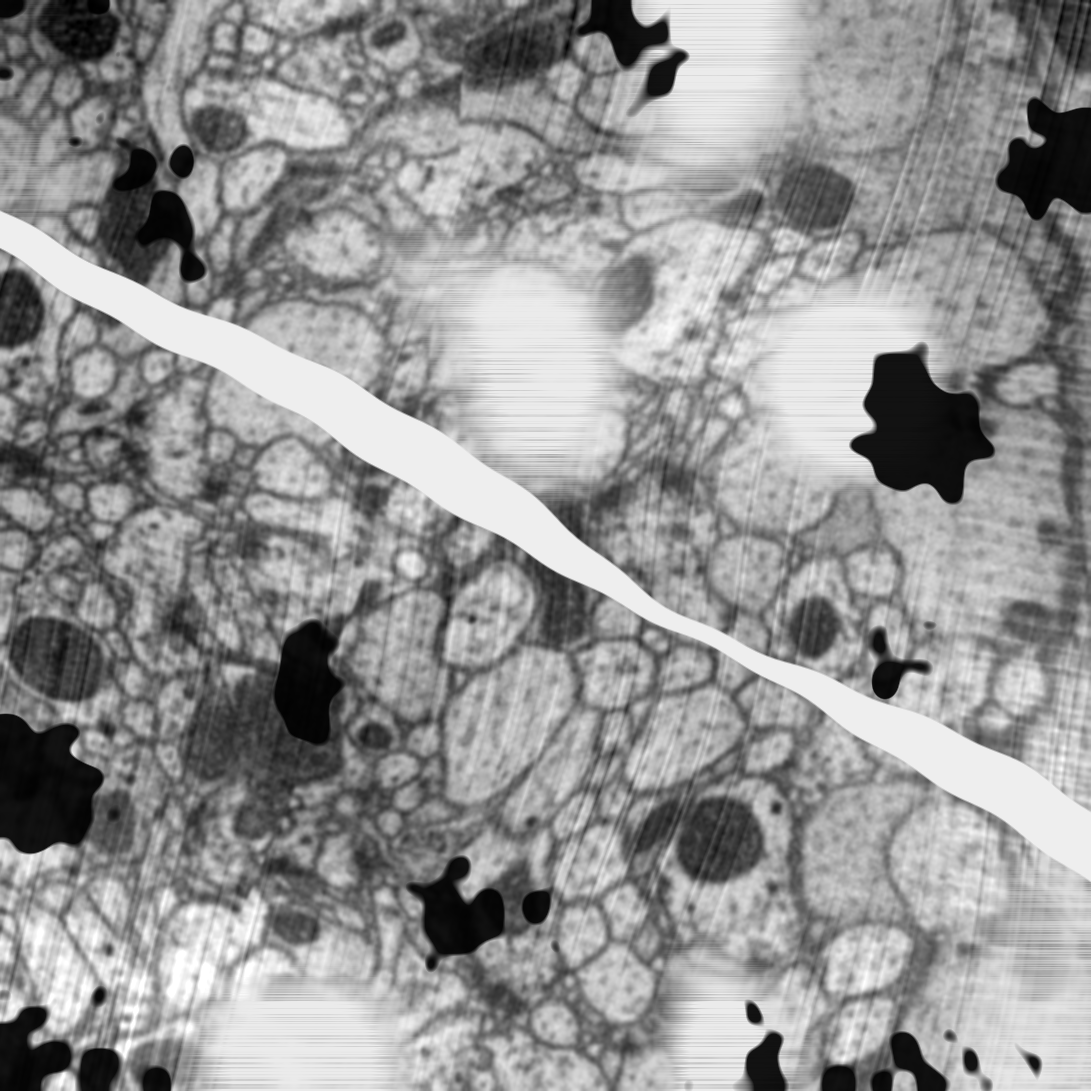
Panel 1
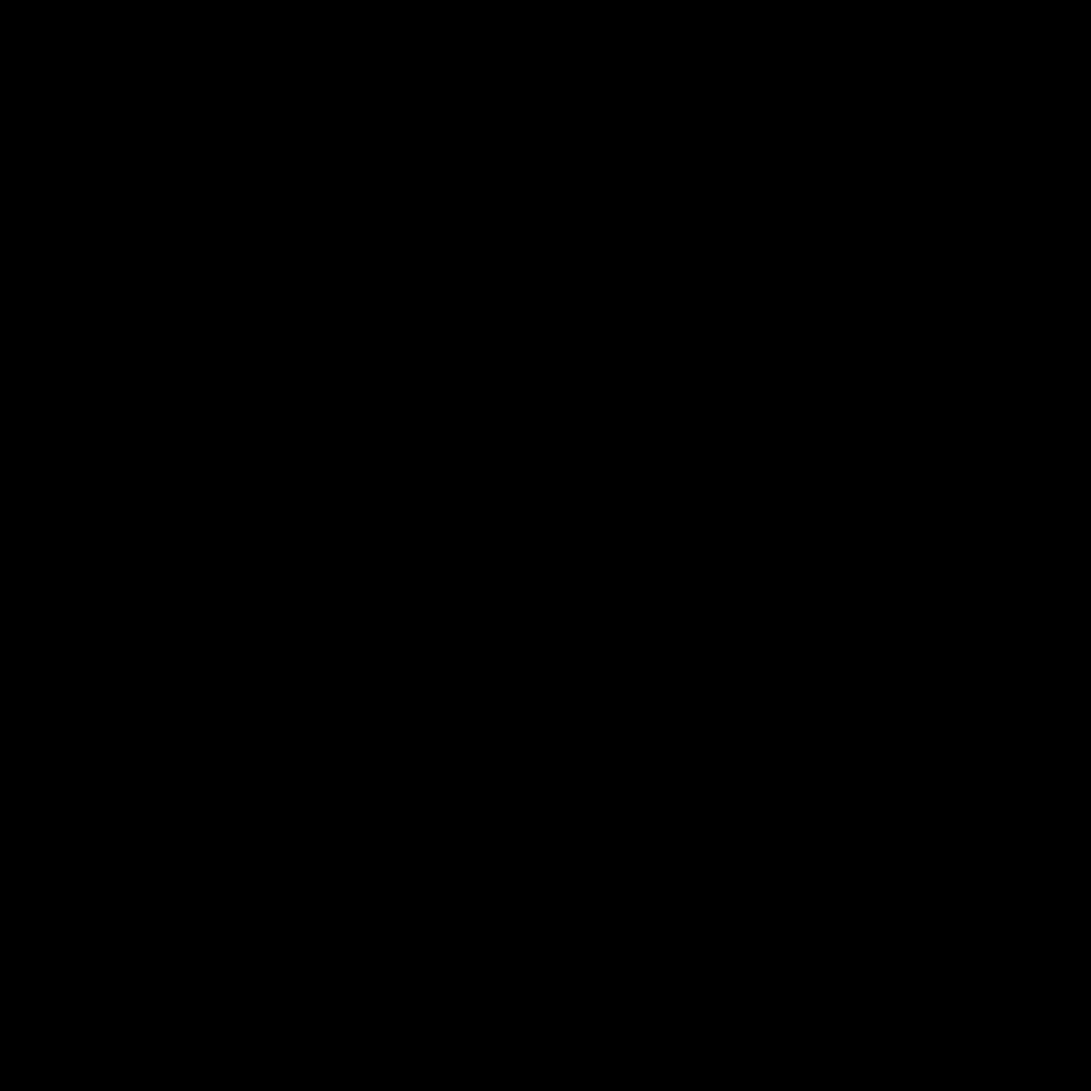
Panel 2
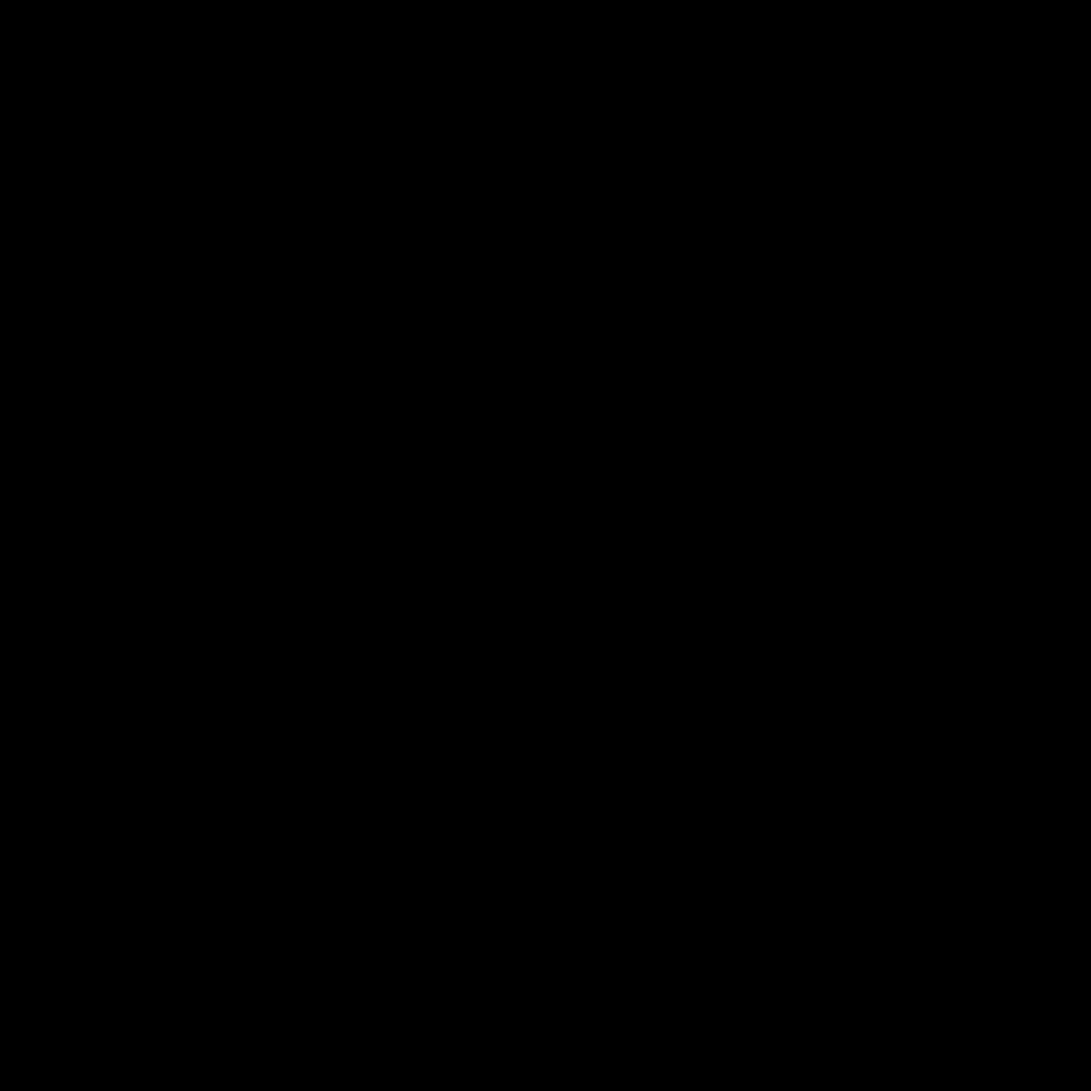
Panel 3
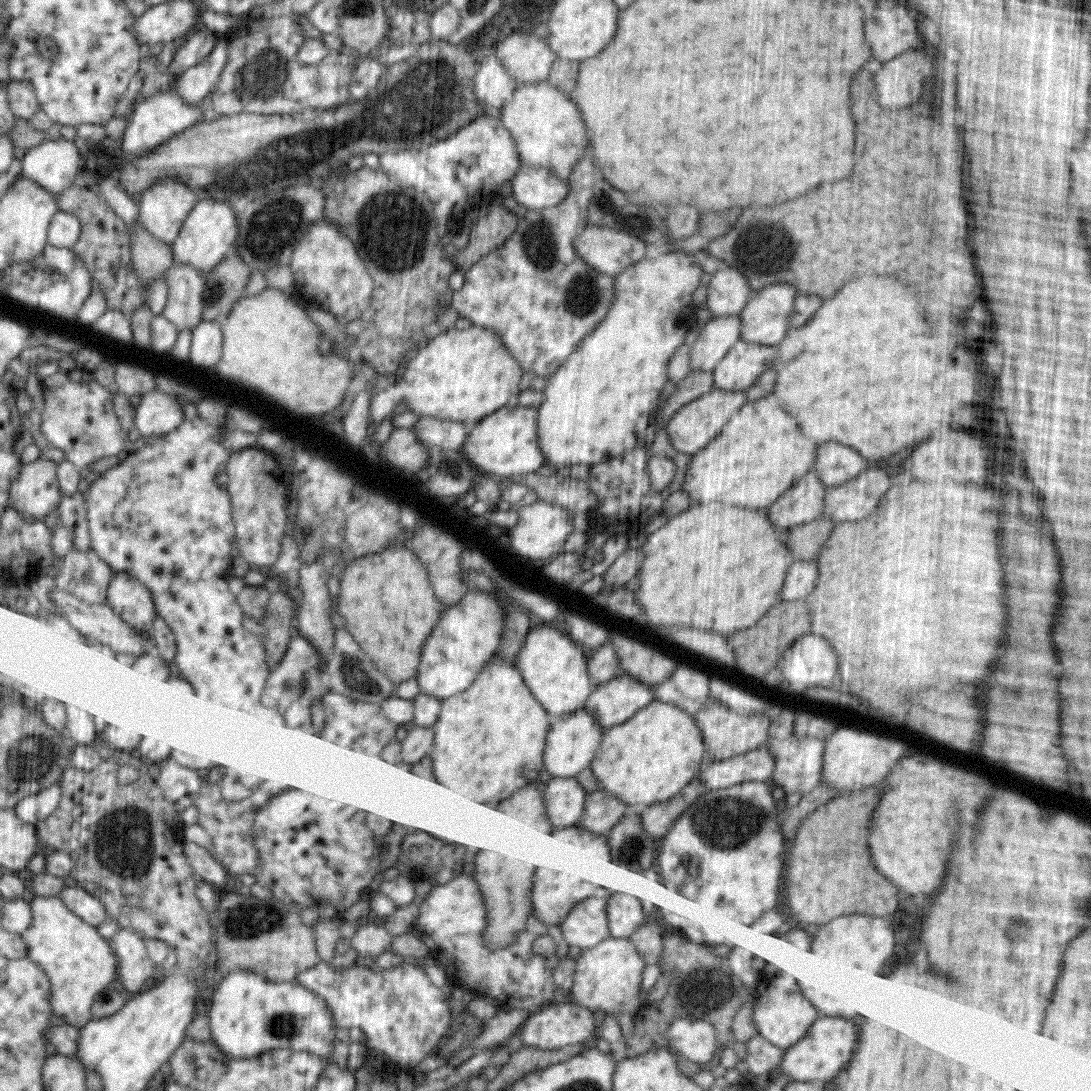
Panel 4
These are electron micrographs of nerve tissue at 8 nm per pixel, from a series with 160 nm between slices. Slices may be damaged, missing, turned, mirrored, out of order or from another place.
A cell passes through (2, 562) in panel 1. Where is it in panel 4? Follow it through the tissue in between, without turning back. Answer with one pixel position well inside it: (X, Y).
(35, 492)

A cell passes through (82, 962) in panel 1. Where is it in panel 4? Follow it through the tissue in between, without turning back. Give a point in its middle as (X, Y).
(80, 962)

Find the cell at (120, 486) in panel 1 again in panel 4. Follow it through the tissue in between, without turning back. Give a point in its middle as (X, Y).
(157, 414)

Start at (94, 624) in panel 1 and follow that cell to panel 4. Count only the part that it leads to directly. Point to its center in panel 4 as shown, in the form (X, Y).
(130, 598)

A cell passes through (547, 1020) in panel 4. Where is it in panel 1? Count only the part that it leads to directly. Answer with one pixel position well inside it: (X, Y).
(554, 1022)

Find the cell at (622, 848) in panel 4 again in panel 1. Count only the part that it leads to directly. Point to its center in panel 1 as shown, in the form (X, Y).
(652, 822)

